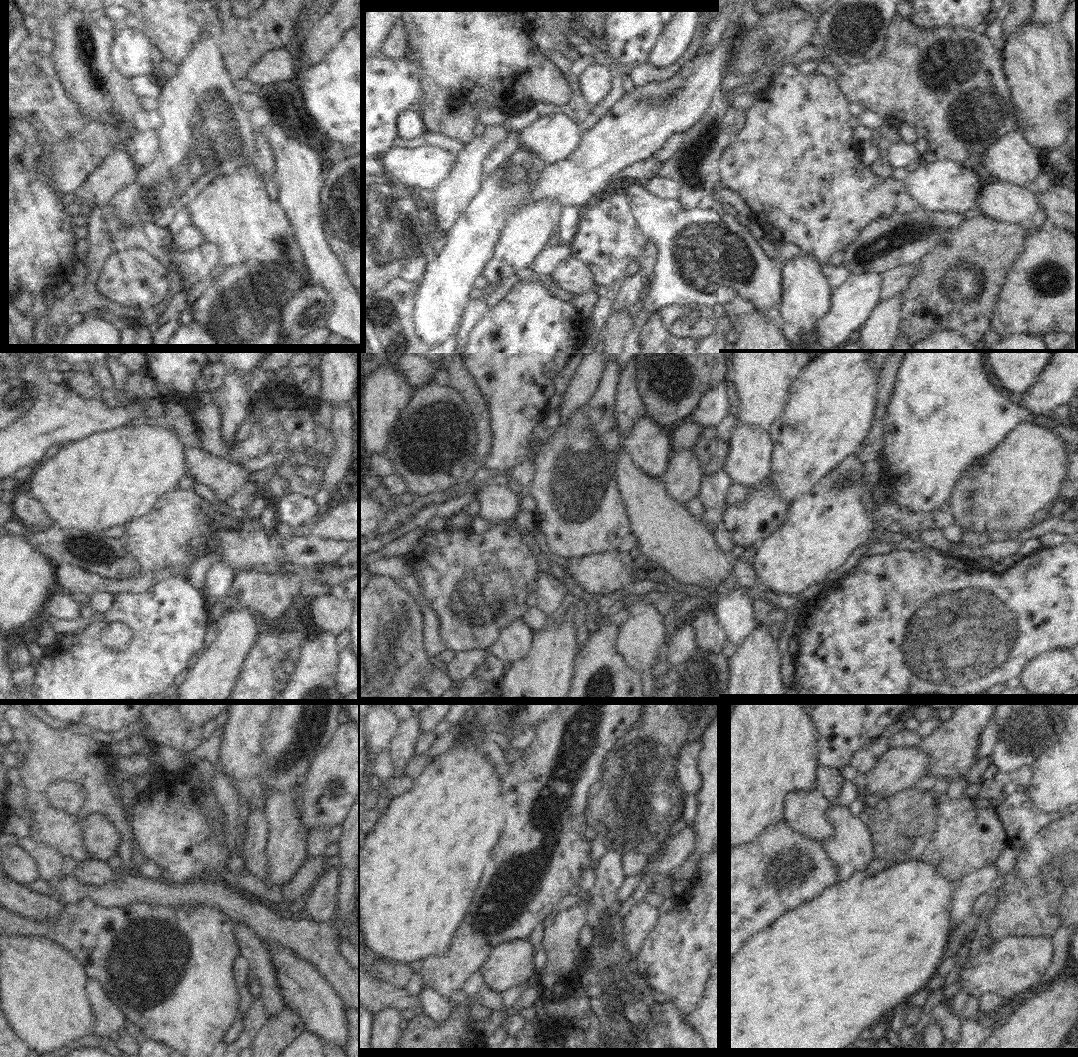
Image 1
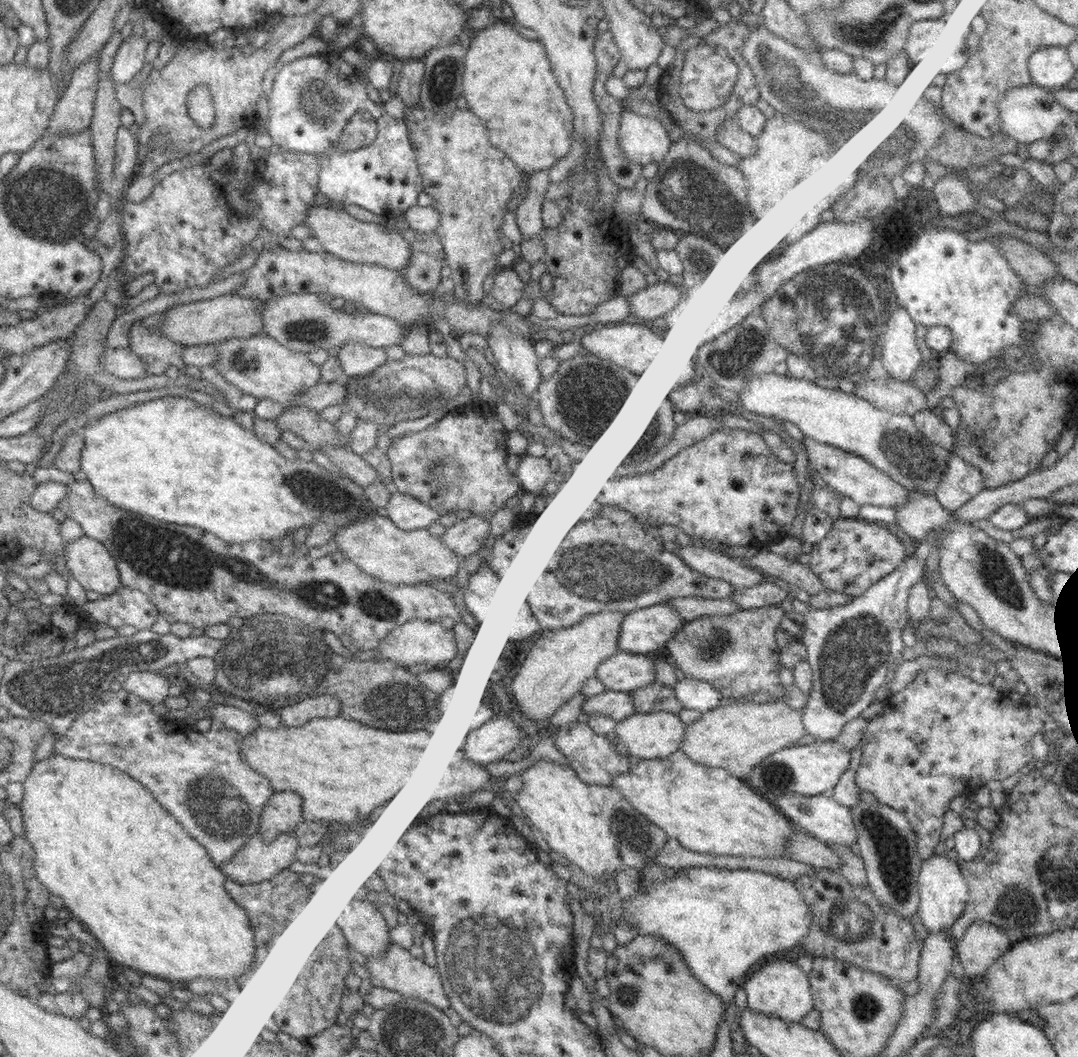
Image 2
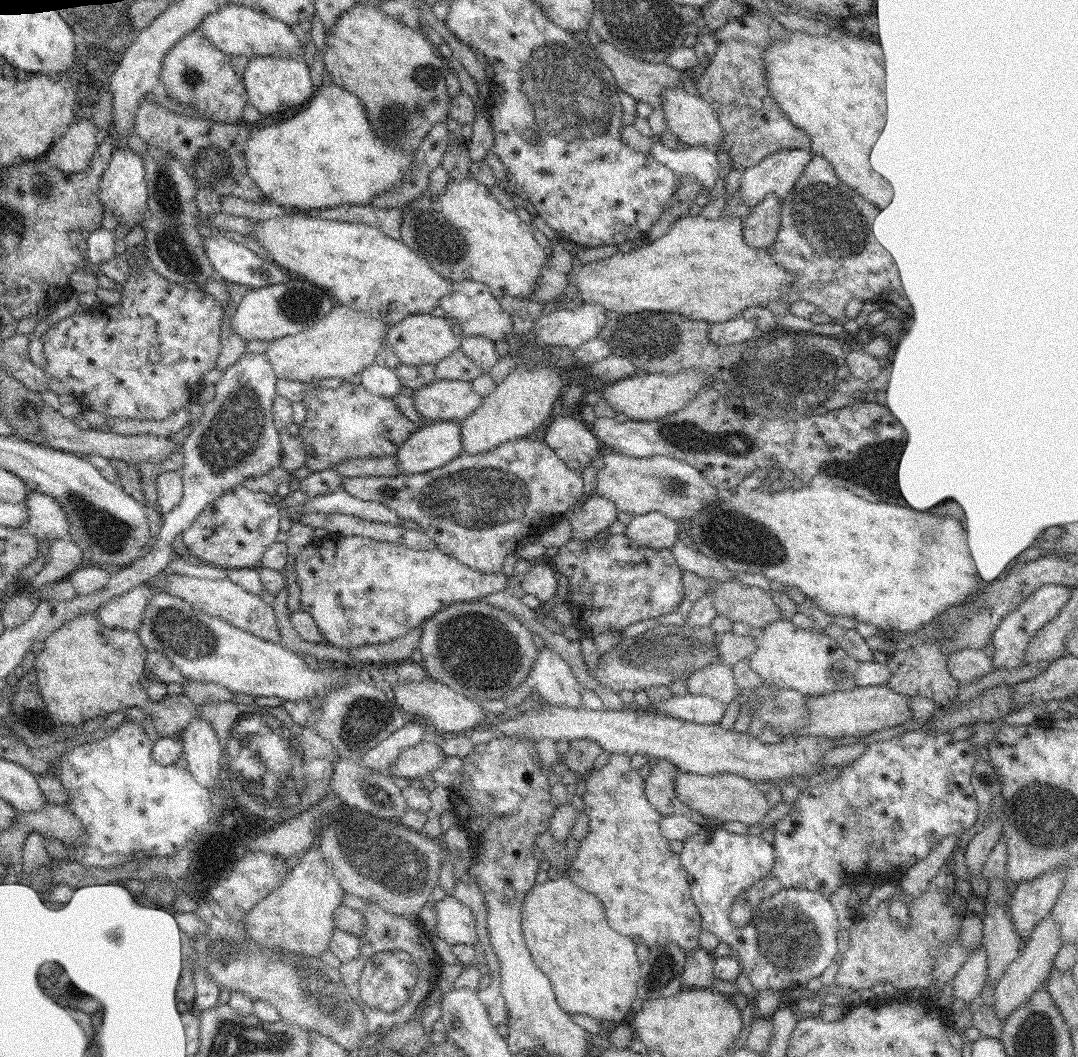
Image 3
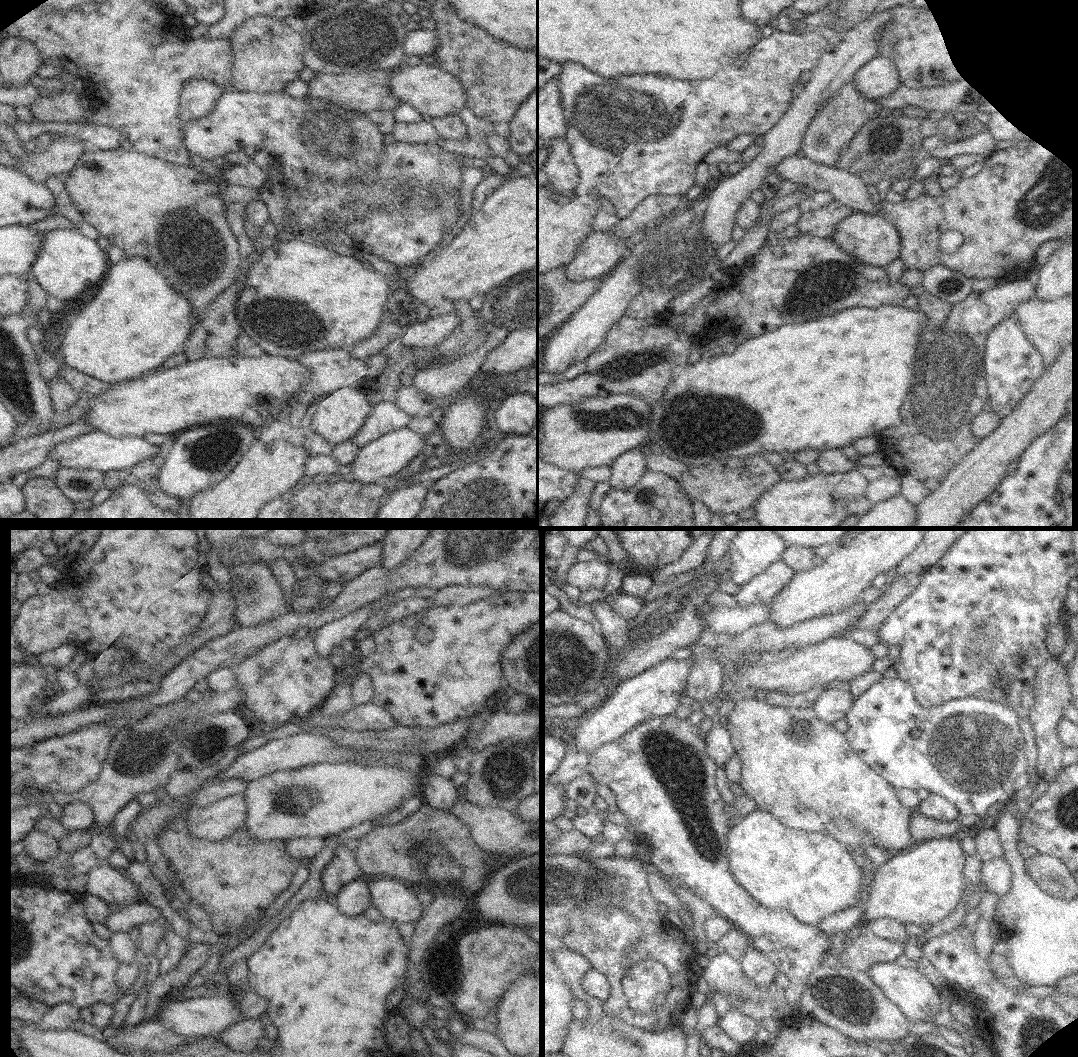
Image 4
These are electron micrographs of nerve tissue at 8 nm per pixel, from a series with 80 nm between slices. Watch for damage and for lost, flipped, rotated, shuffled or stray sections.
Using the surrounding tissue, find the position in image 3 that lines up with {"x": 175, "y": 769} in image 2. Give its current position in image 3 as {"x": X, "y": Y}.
{"x": 875, "y": 256}

